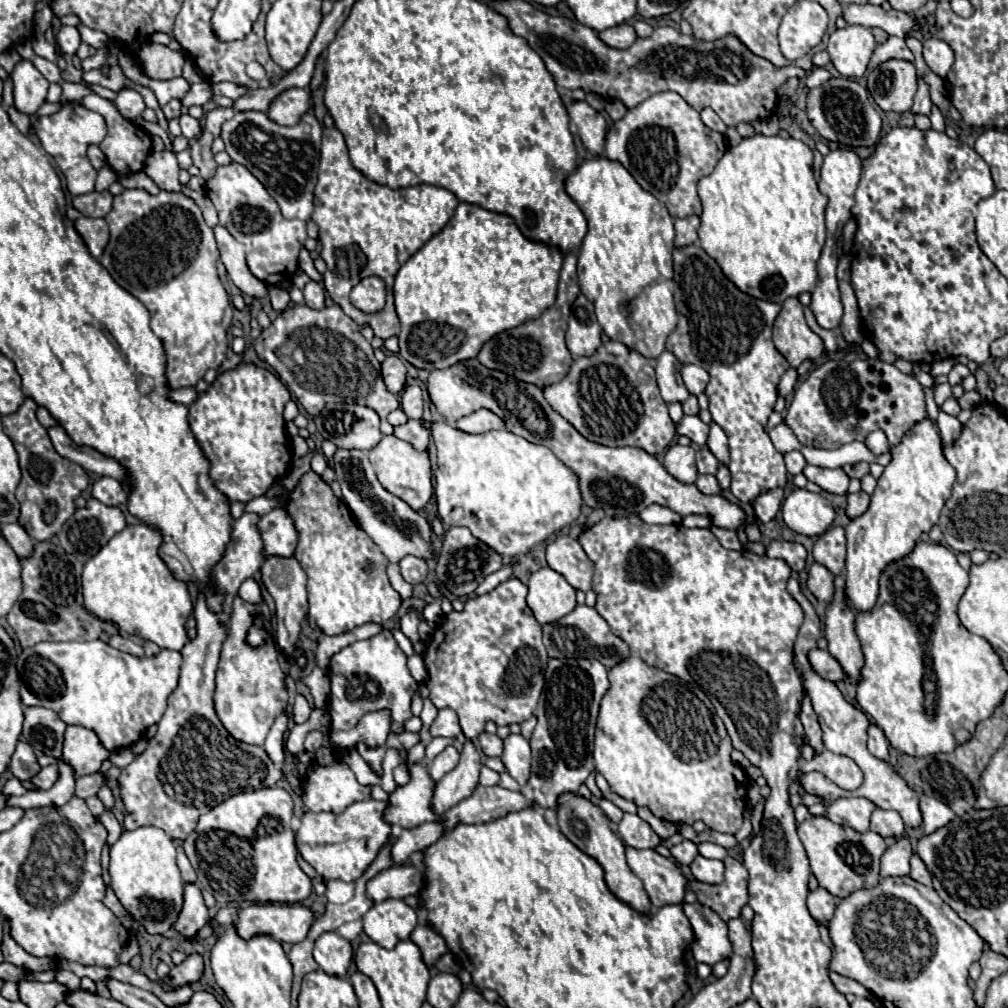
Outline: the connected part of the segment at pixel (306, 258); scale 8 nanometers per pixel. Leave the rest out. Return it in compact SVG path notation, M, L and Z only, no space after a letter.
M300 254L298 264L300 264L300 270L304 270L312 280L322 282L322 274L318 274L318 270L314 268L314 260L310 258L310 254Z

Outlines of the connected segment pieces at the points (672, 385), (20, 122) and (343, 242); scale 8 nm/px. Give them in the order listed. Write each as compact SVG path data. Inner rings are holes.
M662 352L658 358L658 366L656 366L656 378L658 378L658 386L660 386L660 394L664 398L666 404L670 402L684 402L688 400L690 392L686 390L682 376L680 376L680 362L676 360L676 356L672 356L672 352Z
M8 108L8 114L10 114L10 120L18 126L18 130L20 130L22 134L28 134L28 132L30 132L32 122L30 122L30 118L28 118L28 116L24 116L24 114L16 112L16 108Z
M324 128L312 220L320 230L320 256L328 266L328 272L324 274L324 288L328 290L332 300L358 326L368 324L374 334L384 340L396 336L400 332L400 320L394 312L392 302L392 284L396 274L412 254L416 254L434 234L438 234L446 226L458 202L460 200L450 190L430 184L392 190L368 180L352 166L342 132L338 128ZM366 276L380 276L388 284L390 296L386 308L378 314L364 314L356 310L348 300L350 290Z

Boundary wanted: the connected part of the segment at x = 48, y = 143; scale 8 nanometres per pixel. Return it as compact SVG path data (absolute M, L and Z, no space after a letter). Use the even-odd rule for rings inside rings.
M68 102L62 106L62 110L58 114L36 118L34 130L42 142L42 148L56 160L58 168L66 176L66 186L68 186L70 194L80 196L80 194L92 192L94 182L96 182L96 170L86 156L86 148L90 144L98 144L100 140L104 140L104 136L106 136L104 118L96 112L86 110L82 104Z

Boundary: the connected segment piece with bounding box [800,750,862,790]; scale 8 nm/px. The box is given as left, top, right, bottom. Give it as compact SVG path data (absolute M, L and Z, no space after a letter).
M824 750L820 756L814 756L810 762L804 762L802 772L822 772L826 778L836 782L844 790L856 790L862 784L862 772L854 760L848 756L832 754Z

